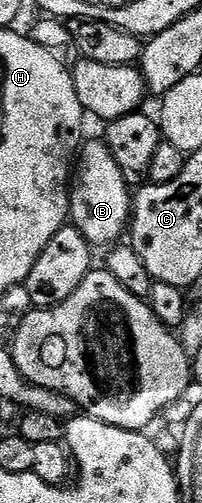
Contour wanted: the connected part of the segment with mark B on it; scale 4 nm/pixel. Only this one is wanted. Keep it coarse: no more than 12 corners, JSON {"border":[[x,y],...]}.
{"border":[[101,139],[81,145],[69,219],[88,243],[117,243],[130,186]]}

